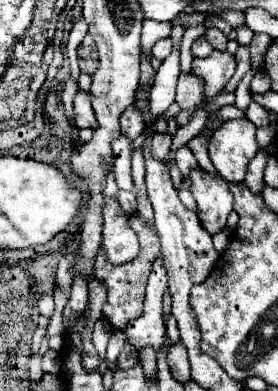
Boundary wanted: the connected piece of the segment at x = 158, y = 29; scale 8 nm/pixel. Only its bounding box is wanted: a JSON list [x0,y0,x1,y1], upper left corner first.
[141,19,171,59]

